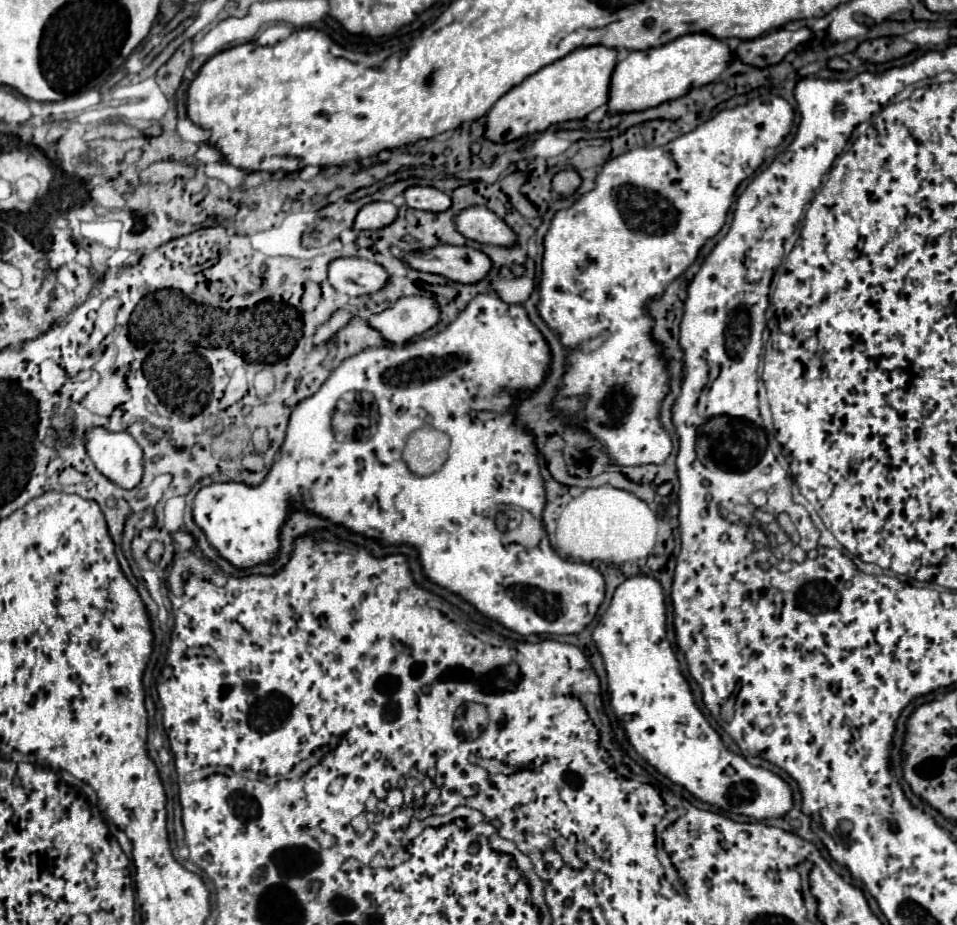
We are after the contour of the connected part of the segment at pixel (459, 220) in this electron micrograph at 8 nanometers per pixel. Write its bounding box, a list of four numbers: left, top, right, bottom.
[456,205,516,247]

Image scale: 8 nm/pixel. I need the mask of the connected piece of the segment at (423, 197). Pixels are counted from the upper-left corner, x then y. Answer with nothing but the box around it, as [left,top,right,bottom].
[404,187,452,213]

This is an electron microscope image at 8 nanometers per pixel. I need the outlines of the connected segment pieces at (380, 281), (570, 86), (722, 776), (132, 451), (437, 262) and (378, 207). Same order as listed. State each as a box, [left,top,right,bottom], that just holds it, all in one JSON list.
[[328,257,388,297],[484,45,616,143],[594,573,792,819],[86,429,144,489],[404,245,492,285],[354,203,398,231]]

